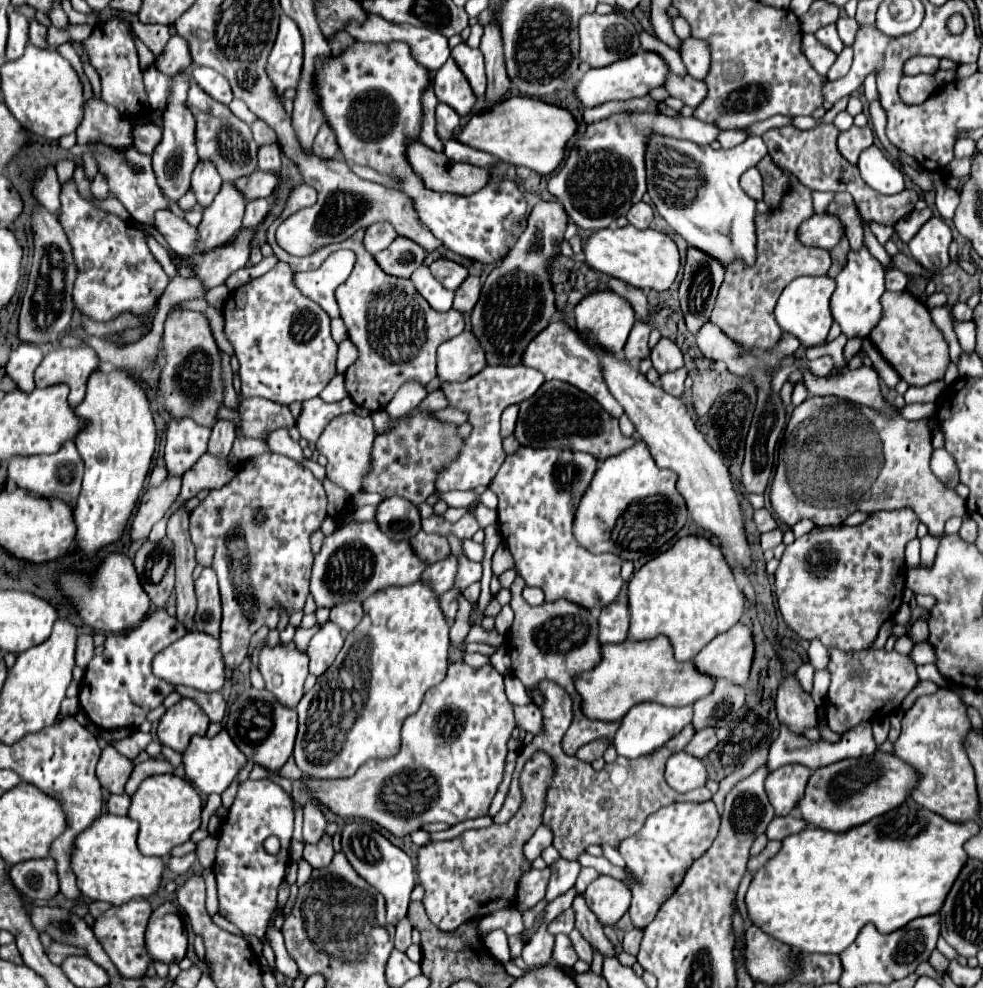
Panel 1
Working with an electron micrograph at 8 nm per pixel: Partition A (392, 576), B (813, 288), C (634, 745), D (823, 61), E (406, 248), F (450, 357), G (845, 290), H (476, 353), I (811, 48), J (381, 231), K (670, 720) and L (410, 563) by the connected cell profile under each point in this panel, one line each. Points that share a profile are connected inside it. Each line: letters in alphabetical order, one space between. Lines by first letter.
A L
B
C K
D I
E
F H
G
J

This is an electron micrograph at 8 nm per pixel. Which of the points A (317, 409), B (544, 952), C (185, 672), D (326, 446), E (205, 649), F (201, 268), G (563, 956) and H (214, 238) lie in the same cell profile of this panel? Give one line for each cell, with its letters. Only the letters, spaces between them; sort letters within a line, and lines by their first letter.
A
B
C E
D
F
G
H

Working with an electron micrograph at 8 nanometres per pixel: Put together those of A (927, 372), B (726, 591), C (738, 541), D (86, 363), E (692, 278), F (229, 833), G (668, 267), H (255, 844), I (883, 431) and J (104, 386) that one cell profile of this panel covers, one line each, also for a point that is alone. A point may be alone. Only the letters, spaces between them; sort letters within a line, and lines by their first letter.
A
B
C
D
E
F H
G
I
J

